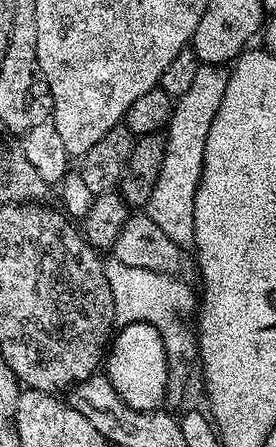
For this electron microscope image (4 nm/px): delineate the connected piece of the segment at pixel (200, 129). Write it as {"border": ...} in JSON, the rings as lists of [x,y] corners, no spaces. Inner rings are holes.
{"border":[[[201,64],[194,75],[194,83],[190,83],[190,91],[186,91],[175,102],[172,120],[168,123],[164,143],[164,158],[158,171],[158,183],[154,183],[154,191],[146,206],[146,216],[154,219],[162,231],[170,237],[175,245],[191,246],[194,242],[194,195],[198,191],[198,183],[202,179],[202,167],[206,155],[206,135],[210,135],[210,123],[214,123],[214,115],[218,115],[218,107],[222,107],[222,95],[226,91],[229,70],[218,65]]]}

